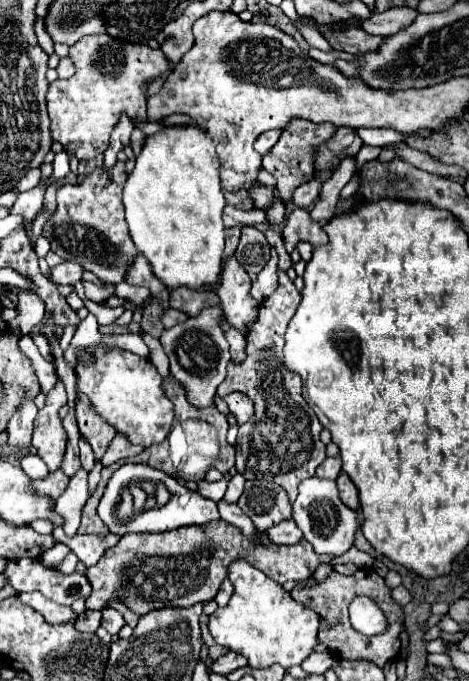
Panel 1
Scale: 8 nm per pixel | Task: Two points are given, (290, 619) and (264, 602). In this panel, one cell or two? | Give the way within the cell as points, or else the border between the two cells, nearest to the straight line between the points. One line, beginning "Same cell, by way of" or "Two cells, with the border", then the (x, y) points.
Same cell, by way of (281, 613)

